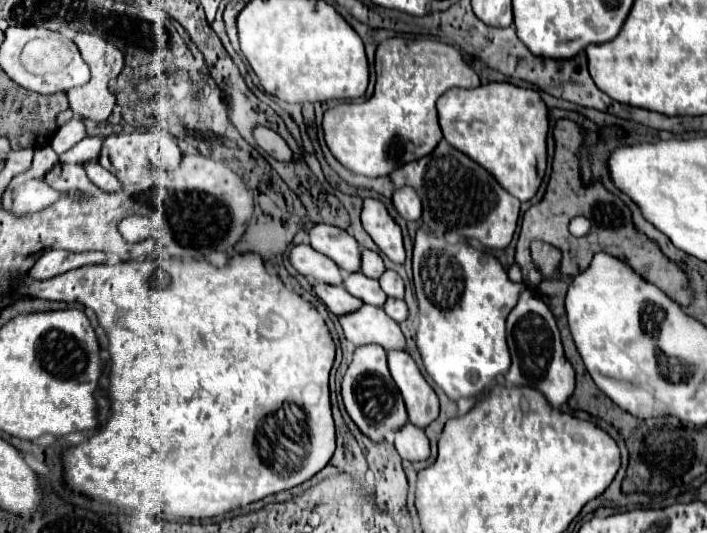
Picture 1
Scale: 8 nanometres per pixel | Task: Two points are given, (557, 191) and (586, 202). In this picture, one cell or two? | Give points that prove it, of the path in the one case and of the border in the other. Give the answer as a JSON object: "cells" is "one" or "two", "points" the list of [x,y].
{"cells":"one","points":[[572,197]]}

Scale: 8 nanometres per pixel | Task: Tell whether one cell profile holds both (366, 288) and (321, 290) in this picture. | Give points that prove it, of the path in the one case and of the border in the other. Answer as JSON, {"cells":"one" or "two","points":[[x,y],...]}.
{"cells":"two","points":[[343,284],[351,295],[361,299],[364,304]]}

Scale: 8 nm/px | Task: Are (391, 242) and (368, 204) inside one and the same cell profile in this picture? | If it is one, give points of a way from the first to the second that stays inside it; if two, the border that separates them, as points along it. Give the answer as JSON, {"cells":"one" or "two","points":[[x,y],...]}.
{"cells":"one","points":[[374,231]]}

